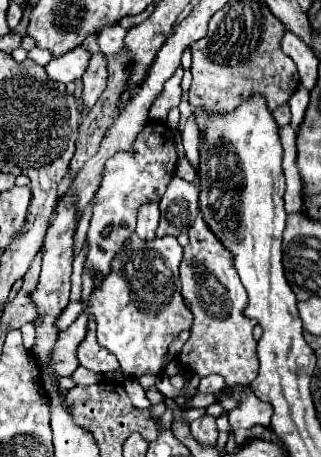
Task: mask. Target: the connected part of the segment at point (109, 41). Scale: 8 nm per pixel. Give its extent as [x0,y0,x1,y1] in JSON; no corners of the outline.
[97,24,125,54]

